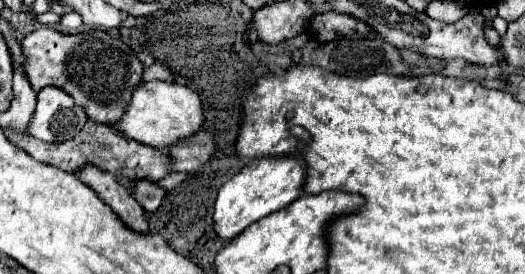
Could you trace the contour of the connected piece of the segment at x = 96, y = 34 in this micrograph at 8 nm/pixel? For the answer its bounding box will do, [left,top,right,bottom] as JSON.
[21,28,143,124]

